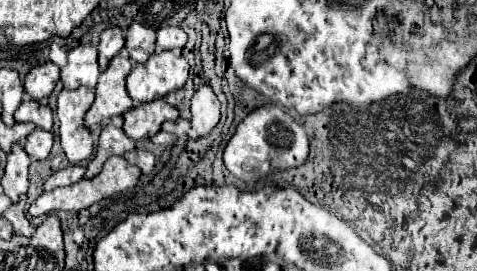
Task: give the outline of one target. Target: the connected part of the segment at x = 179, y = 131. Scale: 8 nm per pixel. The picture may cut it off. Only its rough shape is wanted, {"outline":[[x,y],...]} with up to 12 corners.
{"outline":[[187,120],[165,122],[161,128],[183,138],[191,128]]}

